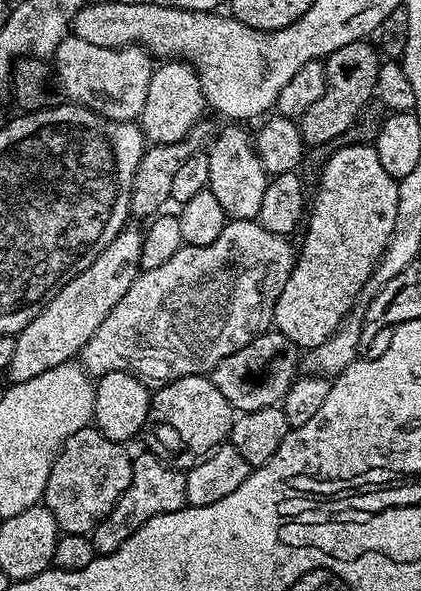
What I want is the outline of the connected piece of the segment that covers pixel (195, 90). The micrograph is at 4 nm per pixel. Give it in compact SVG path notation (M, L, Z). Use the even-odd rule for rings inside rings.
M169 58L158 63L153 70L151 86L147 86L147 102L139 117L141 130L150 145L174 144L179 142L202 119L207 105L203 86L192 64L180 59Z

